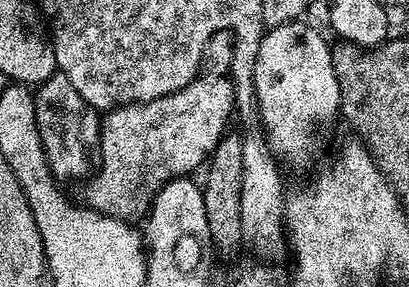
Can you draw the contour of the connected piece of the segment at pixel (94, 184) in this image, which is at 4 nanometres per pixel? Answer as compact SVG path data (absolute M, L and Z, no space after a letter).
M197 76L190 84L166 96L158 96L149 102L130 102L107 111L100 123L98 169L87 179L83 201L91 209L109 214L111 218L136 220L132 218L147 215L152 199L165 182L191 175L191 170L198 169L200 165L203 167L209 161L215 146L229 129L228 117L233 117L234 104L235 89L227 77Z

